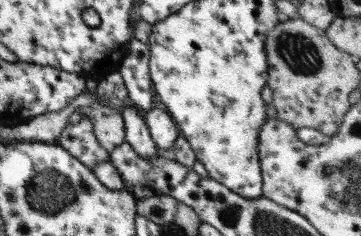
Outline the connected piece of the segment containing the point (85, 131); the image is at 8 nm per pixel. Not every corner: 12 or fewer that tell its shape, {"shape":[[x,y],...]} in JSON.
{"shape":[[83,115],[67,124],[54,143],[91,170],[110,160],[93,122]]}

